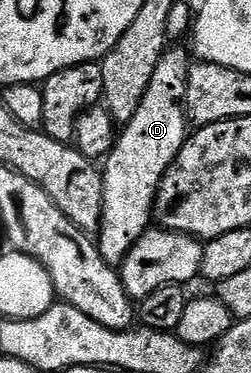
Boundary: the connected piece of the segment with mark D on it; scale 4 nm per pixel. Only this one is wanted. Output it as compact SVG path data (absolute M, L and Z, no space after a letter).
M170 48L163 54L136 108L136 116L132 116L132 120L121 127L114 147L104 158L104 204L96 241L104 260L108 260L108 264L115 268L121 267L128 252L132 252L135 244L151 229L154 201L158 198L160 184L188 137L184 103L186 74L192 65L192 54L189 49L186 50Z

